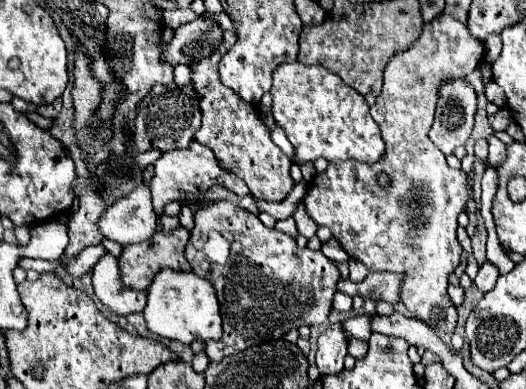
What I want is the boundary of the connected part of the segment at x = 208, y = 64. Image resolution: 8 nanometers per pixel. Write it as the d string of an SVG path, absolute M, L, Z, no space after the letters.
M223 30L221 46L217 46L217 50L209 58L191 64L191 84L199 94L201 106L201 128L197 130L195 140L211 148L221 168L239 176L249 186L251 196L267 202L281 202L295 184L289 176L291 160L271 140L271 134L259 120L255 106L243 102L233 90L223 86L219 80L219 60L235 42L235 34L231 30Z

